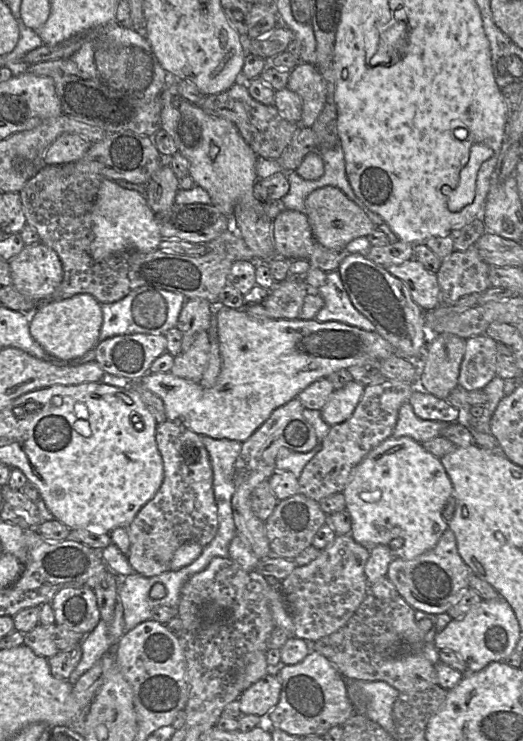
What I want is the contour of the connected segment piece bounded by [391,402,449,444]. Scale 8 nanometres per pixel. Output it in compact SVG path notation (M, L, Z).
M407 402L399 409L397 423L391 436L395 438L408 436L422 444L440 436L446 424L449 423L419 418L414 413L412 406Z

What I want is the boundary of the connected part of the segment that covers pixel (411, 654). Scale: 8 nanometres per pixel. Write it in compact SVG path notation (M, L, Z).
M351 534L337 535L335 540L312 562L305 566L296 567L290 575L281 581L281 592L288 607L289 613L295 626L294 637L304 639L309 642L309 651L317 651L326 657L336 669L343 675L346 680L363 680L363 681L384 681L397 689L400 693L417 693L428 690L438 685L437 673L433 663L422 651L425 643L427 632L433 626L428 619L417 622L415 619L416 610L411 607L400 595L394 599L381 600L368 592L368 583L365 576L365 566L370 556L370 548L357 543Z

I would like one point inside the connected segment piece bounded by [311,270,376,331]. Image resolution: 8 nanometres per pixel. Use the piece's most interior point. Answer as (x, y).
(338, 306)

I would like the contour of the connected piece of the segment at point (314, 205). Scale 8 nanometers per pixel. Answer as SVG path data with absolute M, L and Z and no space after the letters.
M324 186L312 191L305 199L305 208L315 239L332 250L345 250L350 241L367 237L376 228L366 213L335 186Z

